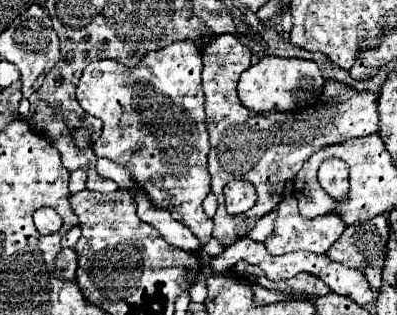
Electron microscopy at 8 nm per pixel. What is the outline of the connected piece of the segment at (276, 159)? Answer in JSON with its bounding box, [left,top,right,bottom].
[202,34,380,246]

